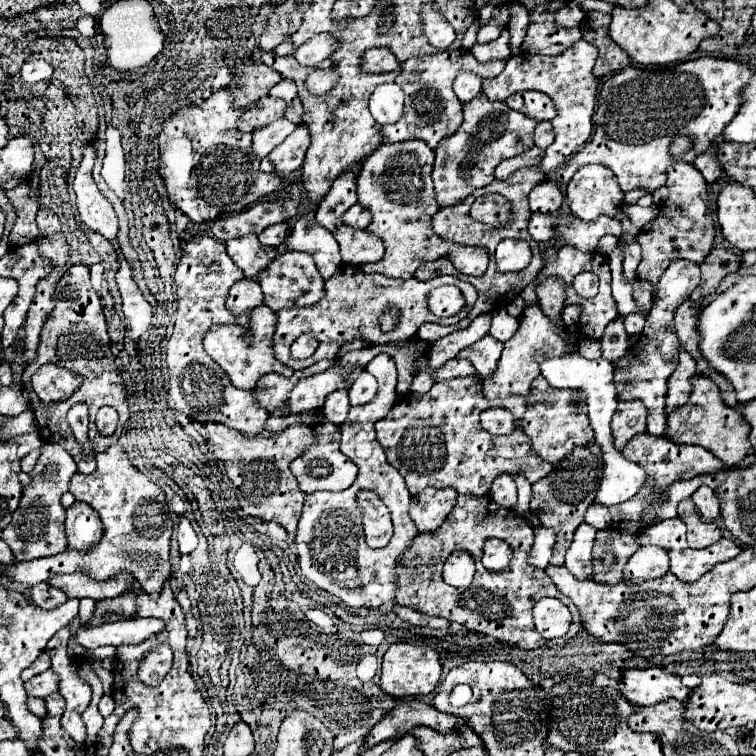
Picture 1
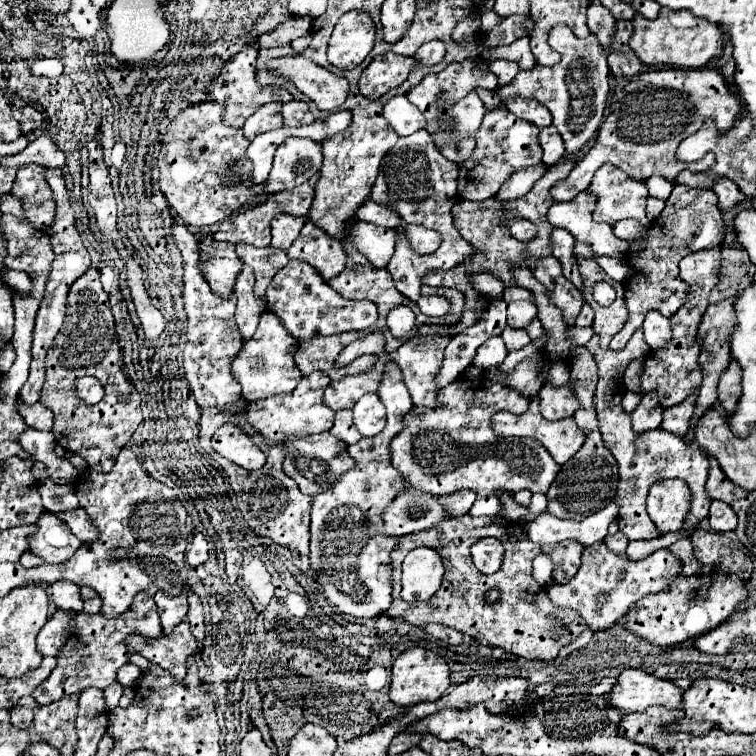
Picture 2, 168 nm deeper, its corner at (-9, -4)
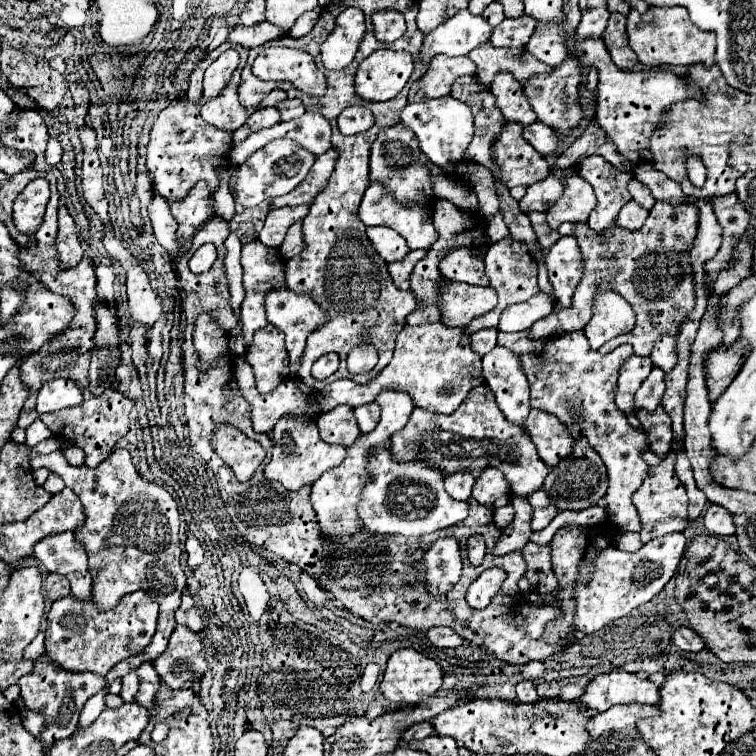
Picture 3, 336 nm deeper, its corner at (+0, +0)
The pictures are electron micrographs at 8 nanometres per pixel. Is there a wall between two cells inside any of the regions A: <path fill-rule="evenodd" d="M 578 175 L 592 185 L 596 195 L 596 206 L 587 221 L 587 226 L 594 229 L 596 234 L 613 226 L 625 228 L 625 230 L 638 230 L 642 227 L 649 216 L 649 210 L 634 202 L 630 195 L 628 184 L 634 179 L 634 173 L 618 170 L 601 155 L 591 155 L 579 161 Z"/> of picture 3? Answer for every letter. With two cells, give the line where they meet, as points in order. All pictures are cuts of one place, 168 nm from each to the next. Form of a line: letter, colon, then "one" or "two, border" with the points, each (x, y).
A: two, border (632, 201), (628, 201), (619, 210), (614, 225)

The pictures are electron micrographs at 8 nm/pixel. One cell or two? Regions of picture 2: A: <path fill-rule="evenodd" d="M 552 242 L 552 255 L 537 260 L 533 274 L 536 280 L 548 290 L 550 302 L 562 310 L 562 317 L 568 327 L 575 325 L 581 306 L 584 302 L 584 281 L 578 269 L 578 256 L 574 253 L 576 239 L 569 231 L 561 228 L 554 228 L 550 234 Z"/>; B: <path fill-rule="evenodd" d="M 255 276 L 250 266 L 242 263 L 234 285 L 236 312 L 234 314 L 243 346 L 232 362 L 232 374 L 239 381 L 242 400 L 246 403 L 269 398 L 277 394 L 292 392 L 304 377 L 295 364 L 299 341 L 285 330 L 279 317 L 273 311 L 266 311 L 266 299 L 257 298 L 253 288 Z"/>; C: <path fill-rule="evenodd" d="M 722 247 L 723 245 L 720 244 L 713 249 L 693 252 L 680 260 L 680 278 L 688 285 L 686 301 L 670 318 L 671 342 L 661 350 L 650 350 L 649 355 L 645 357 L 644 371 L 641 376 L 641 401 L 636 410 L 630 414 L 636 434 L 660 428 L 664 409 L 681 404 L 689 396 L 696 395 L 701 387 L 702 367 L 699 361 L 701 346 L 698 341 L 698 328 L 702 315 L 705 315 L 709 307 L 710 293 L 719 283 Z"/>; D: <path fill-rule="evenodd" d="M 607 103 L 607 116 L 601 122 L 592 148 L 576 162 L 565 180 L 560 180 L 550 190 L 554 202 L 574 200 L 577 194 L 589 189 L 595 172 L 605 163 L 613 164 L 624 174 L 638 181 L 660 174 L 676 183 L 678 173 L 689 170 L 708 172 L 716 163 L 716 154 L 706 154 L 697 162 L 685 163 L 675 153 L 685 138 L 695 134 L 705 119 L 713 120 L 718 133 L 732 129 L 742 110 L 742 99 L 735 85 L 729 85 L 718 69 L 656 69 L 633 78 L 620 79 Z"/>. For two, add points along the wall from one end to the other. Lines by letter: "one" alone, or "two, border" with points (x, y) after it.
A: two, border (552, 254), (560, 263), (562, 274), (581, 291)
B: two, border (265, 311), (260, 315), (254, 333), (244, 343)
C: two, border (642, 393), (653, 391), (663, 409)
D: one

